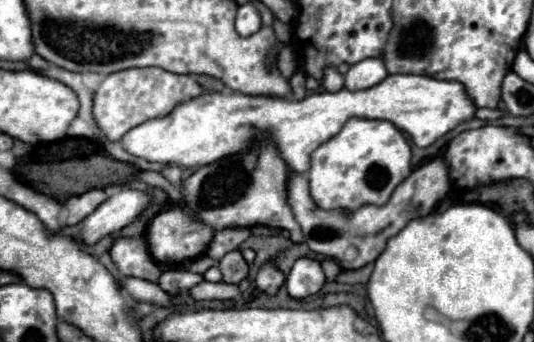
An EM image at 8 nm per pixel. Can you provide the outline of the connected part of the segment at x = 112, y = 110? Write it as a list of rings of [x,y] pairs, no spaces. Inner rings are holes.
[[[161,67],[125,69],[107,75],[99,85],[99,89],[95,91],[93,115],[105,137],[111,141],[119,141],[135,125],[153,117],[163,117],[165,113],[169,113],[169,109],[173,109],[173,105],[179,105],[181,101],[199,95],[201,91],[203,89],[189,75],[169,73]]]

